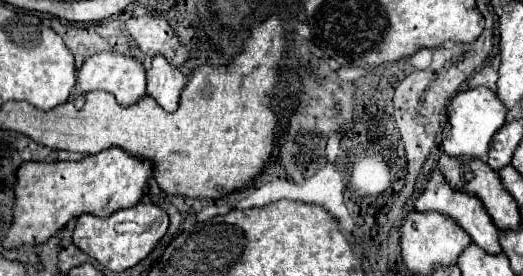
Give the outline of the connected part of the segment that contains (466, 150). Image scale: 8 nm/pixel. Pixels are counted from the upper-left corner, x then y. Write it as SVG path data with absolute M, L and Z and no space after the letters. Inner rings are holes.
M485 86L469 88L465 92L459 92L447 106L449 116L449 128L443 134L443 150L449 156L465 156L465 158L481 158L487 160L489 142L493 134L503 126L507 108L497 98L497 94Z

